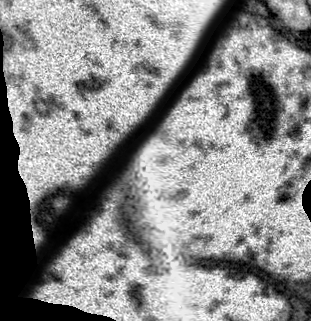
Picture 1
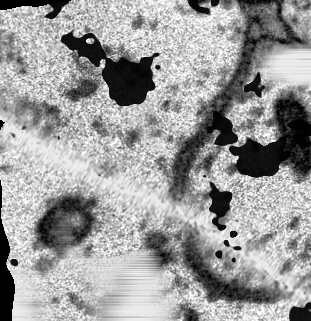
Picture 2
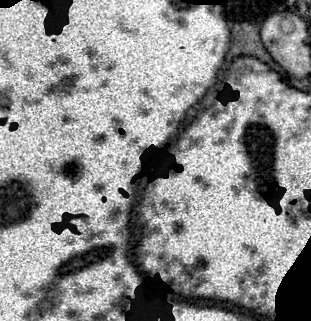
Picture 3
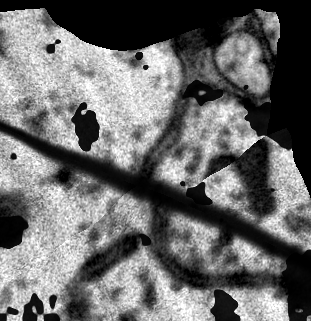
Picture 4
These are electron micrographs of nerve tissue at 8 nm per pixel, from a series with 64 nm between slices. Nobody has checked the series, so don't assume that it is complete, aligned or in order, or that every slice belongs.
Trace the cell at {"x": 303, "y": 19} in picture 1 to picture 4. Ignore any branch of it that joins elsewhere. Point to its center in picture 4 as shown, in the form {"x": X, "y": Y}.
{"x": 240, "y": 58}

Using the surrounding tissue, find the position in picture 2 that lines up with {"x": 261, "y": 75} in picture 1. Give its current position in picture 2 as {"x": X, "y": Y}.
{"x": 292, "y": 99}

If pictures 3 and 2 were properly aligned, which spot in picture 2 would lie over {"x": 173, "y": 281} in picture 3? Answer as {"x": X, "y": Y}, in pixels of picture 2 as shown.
{"x": 236, "y": 277}

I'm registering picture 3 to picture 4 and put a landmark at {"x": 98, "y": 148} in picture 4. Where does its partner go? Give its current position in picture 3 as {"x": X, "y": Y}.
{"x": 133, "y": 103}

